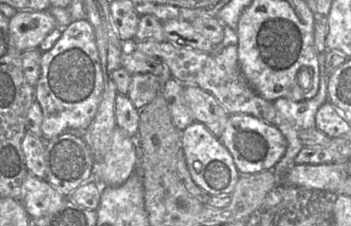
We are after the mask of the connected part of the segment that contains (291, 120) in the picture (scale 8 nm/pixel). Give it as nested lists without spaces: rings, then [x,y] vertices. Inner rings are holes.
[[[322,66],[322,79],[320,88],[314,97],[295,102],[287,98],[279,98],[273,101],[277,115],[273,120],[273,126],[277,127],[287,141],[287,148],[284,156],[272,170],[278,175],[284,174],[296,163],[294,158],[301,148],[308,147],[301,143],[299,133],[302,130],[315,128],[315,115],[324,103],[328,102],[327,78],[331,72],[325,74]]]

